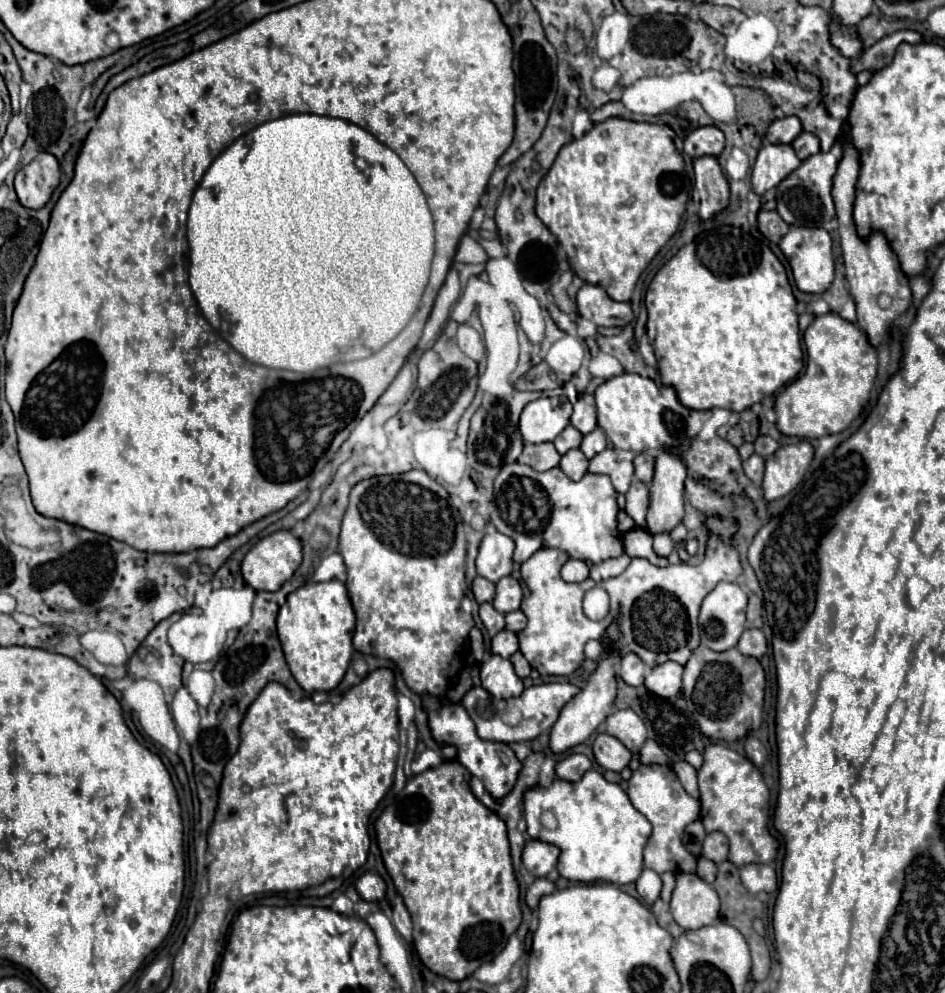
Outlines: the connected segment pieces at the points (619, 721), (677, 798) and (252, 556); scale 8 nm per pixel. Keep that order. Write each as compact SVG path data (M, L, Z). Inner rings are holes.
M618 710L606 718L606 732L618 738L630 752L638 752L646 740L646 726L634 710Z
M640 764L640 768L634 770L632 778L628 780L628 796L652 824L652 836L644 848L644 866L658 874L668 870L676 874L694 872L696 856L682 846L682 834L684 828L700 816L700 802L682 788L674 770L662 764Z
M278 530L262 538L242 560L242 578L254 590L278 590L302 562L302 544L290 530Z

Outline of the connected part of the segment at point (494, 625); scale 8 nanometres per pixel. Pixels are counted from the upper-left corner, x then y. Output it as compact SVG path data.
M486 602L486 604L480 606L480 618L482 618L482 622L484 622L484 626L486 626L486 630L488 630L490 636L494 636L500 630L504 630L504 614L500 614L498 610L494 610L492 604Z

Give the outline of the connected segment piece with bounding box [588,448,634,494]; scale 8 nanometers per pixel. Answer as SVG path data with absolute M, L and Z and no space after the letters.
M606 448L598 456L594 456L590 460L588 472L608 476L612 480L616 492L620 492L620 494L626 494L628 492L628 486L630 486L630 482L634 478L632 460L620 458L620 454L614 448Z

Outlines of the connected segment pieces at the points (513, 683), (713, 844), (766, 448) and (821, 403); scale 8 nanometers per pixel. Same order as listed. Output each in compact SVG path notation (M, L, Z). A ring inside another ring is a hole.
M490 656L490 660L480 666L482 688L486 688L494 698L514 698L524 690L522 680L516 676L510 660L502 656Z
M712 832L706 836L702 844L702 856L708 860L714 860L714 864L720 864L728 858L728 840L720 832Z
M758 436L756 442L754 442L754 446L756 446L756 452L766 458L766 456L770 456L770 454L776 452L778 442L774 438L770 438L770 436Z
M834 312L818 316L806 328L804 344L808 352L806 372L776 396L776 426L786 436L802 438L820 438L824 434L842 432L862 412L870 398L878 368L876 348L868 342L866 332Z

